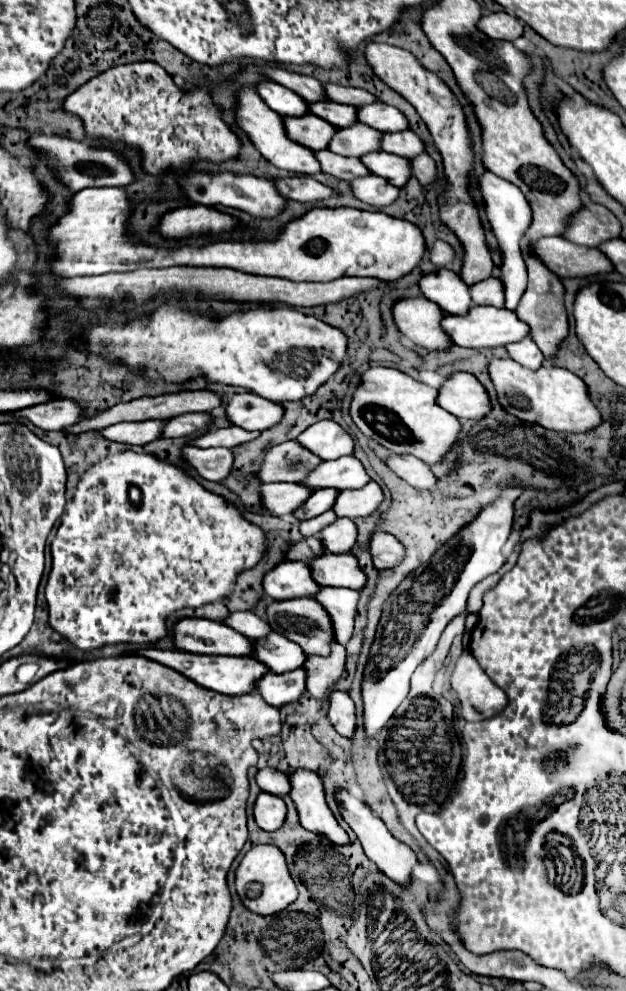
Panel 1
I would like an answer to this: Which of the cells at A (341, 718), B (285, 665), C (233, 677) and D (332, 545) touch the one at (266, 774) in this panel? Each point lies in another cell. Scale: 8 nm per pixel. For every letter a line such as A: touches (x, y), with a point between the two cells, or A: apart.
A: apart
B: apart
C: apart
D: apart

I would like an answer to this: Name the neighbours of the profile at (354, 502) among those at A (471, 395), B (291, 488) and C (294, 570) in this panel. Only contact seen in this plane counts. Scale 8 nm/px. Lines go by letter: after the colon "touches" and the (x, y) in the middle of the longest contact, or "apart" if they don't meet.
A: apart
B: apart
C: apart

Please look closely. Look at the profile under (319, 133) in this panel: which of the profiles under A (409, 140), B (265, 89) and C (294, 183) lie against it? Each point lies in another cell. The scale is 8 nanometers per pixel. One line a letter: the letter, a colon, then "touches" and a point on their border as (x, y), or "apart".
A: apart
B: touches (296, 116)
C: apart

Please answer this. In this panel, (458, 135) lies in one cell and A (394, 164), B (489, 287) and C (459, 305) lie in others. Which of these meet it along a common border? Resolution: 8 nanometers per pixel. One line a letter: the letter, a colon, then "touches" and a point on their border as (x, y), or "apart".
A: apart
B: touches (480, 280)
C: touches (464, 280)

